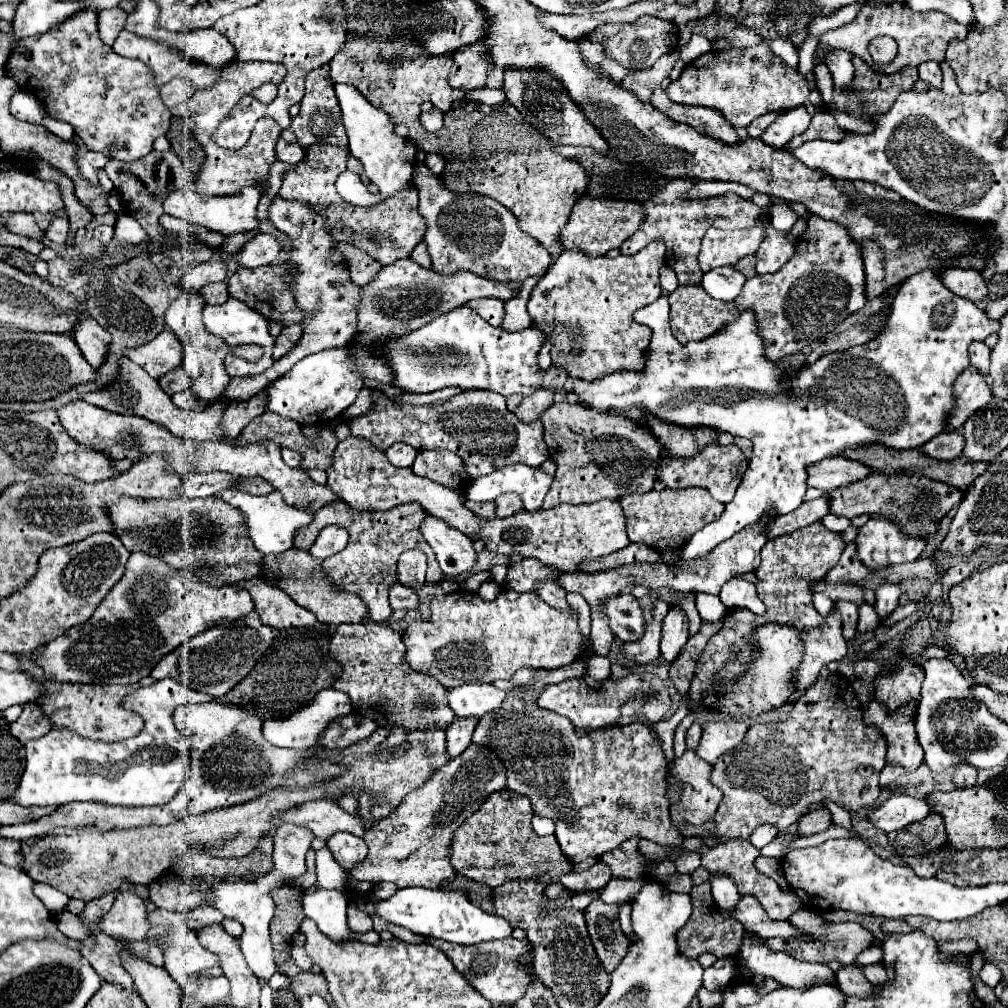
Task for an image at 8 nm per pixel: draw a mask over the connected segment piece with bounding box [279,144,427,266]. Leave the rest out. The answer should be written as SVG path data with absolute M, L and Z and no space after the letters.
M315 144L307 148L307 154L299 162L299 166L285 176L279 196L283 200L297 200L319 210L319 214L323 214L323 218L327 220L325 228L331 232L333 240L363 248L371 258L375 258L383 266L393 264L399 258L409 258L413 248L423 240L427 228L423 216L417 212L417 202L419 202L417 188L401 190L389 200L373 206L353 206L345 202L335 190L335 180L345 170L345 162L347 162L347 148L335 148L331 144L329 146Z

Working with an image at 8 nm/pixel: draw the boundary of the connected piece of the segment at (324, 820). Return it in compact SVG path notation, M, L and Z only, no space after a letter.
M315 800L291 808L275 820L275 826L285 822L309 828L323 842L335 832L351 832L355 836L363 836L367 830L365 820L361 820L357 814L349 814L343 808L337 808L337 804L331 800Z

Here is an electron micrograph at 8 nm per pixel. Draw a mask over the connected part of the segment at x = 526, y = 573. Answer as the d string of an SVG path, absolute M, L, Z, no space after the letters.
M525 558L525 560L509 566L505 584L507 584L507 588L511 588L515 592L535 592L541 600L545 600L547 604L553 604L557 610L565 612L567 610L565 590L559 588L555 574L559 574L559 570L543 566L535 558Z

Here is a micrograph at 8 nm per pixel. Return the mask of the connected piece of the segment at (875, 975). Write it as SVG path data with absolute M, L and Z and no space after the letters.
M872 964L862 967L862 973L872 984L880 984L887 979L886 971L882 964Z

